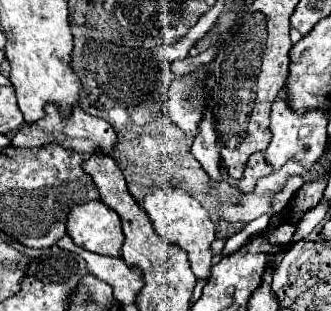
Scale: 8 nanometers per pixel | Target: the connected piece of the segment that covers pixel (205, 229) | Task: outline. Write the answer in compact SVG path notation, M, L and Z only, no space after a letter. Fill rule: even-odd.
M159 186L153 192L149 192L143 202L143 210L149 214L151 222L155 224L155 230L167 244L179 244L191 262L191 268L197 278L207 278L211 270L211 242L215 240L215 224L209 220L207 210L181 186Z

